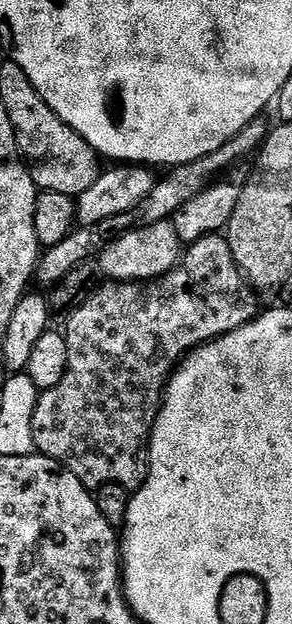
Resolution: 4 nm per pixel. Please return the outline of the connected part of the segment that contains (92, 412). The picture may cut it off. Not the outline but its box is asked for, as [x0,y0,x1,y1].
[33,235,257,491]

